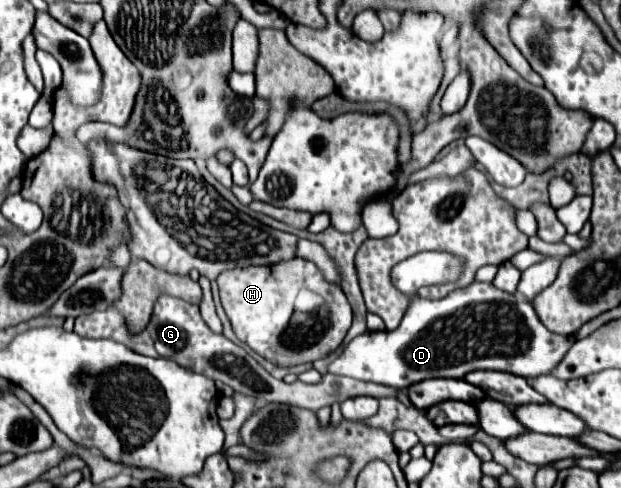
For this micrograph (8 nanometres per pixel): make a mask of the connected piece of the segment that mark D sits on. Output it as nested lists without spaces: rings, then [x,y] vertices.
[[[395,268],[391,272],[391,280],[395,288],[411,300],[399,328],[395,328],[393,332],[383,330],[383,332],[365,332],[357,336],[327,366],[327,372],[337,376],[351,376],[363,382],[385,384],[393,388],[409,388],[411,384],[417,384],[427,378],[465,378],[465,374],[473,370],[499,370],[523,378],[535,378],[551,372],[575,342],[573,336],[559,336],[549,332],[543,326],[543,322],[535,316],[535,310],[527,300],[515,294],[507,294],[495,288],[491,282],[471,284],[469,288],[451,292],[443,300],[425,300],[417,294],[419,288],[417,282],[413,282],[415,278],[409,278],[409,270]]]

